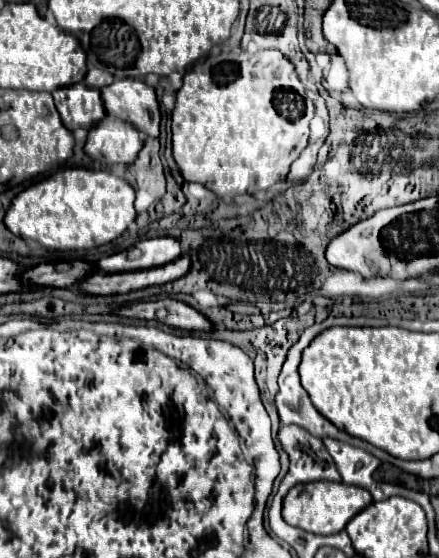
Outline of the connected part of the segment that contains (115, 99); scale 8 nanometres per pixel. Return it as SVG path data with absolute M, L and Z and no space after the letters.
M127 77L103 87L101 97L109 115L119 117L121 111L119 119L131 123L149 137L159 137L161 113L153 87L141 79Z

